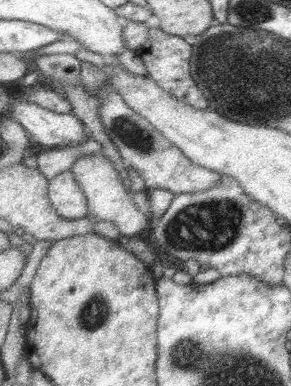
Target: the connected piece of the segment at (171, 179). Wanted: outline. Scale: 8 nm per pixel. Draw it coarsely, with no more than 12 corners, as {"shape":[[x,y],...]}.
{"shape":[[123,97],[99,99],[105,133],[145,187],[209,191],[221,173],[183,155]]}

